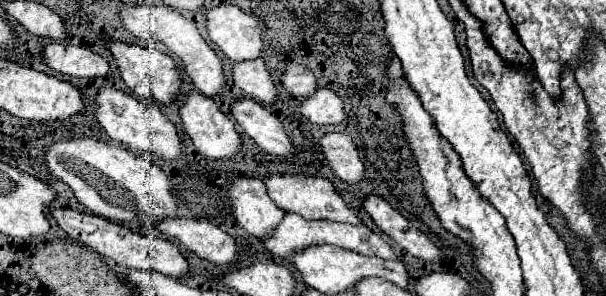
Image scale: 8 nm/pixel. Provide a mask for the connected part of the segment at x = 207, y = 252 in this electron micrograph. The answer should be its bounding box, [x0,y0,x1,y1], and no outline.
[157,218,237,264]

